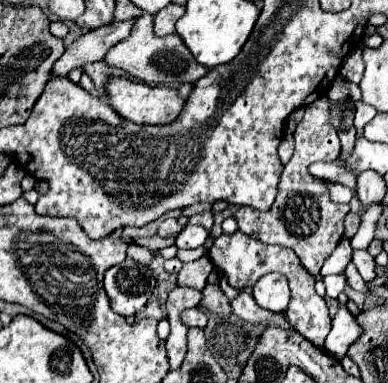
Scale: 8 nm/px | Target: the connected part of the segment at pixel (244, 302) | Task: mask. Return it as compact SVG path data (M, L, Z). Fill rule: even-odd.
M241 291L241 293L231 301L231 307L233 307L233 313L239 315L241 319L245 319L245 321L253 321L253 323L267 325L267 327L281 327L281 329L285 329L285 331L289 331L289 333L295 331L295 329L289 325L287 317L285 317L283 313L277 315L277 313L269 313L269 311L261 309L261 307L253 301L253 297L251 297L249 293L245 293L245 291Z

